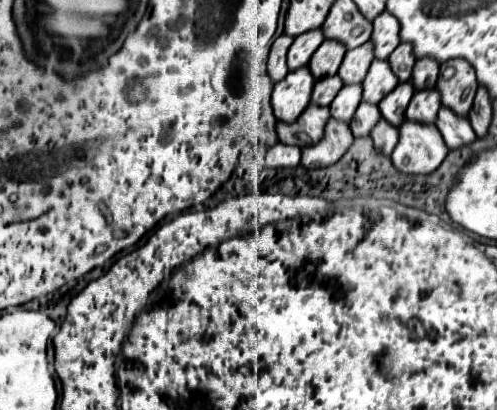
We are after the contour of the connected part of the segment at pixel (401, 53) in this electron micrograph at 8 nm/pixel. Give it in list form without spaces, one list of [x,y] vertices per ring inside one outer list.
[[[399,43],[399,47],[389,57],[389,63],[393,73],[399,77],[399,81],[409,81],[413,65],[415,65],[415,55],[411,53],[411,45]]]

